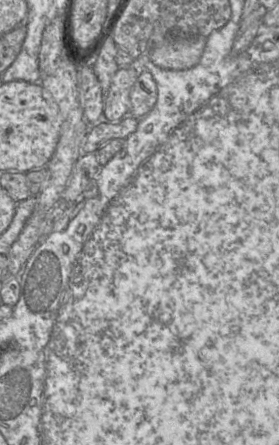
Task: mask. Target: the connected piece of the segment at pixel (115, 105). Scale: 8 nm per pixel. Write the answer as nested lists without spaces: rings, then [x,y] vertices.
[[[139,66],[119,68],[111,80],[108,93],[105,95],[103,119],[117,122],[130,114],[130,92],[139,74]]]

